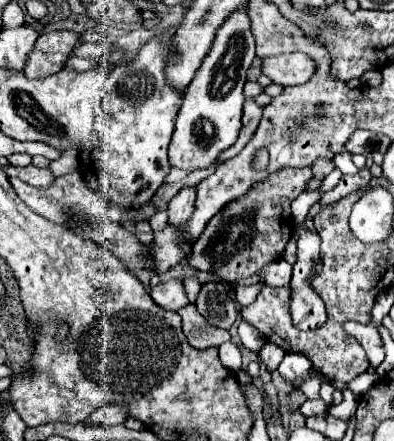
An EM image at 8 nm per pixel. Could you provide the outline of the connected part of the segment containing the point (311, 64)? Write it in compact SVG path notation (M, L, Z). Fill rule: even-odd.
M279 54L263 60L263 74L267 74L275 84L281 86L297 86L311 80L317 70L317 62L303 54Z

